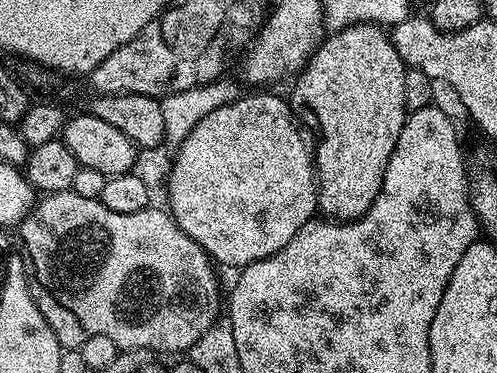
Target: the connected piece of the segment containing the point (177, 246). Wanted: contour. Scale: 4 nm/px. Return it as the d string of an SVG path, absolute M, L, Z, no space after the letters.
M72 189L55 191L46 194L42 199L45 199L42 203L41 200L34 202L28 215L21 220L19 232L21 231L21 239L25 242L23 255L27 260L29 292L35 305L39 305L39 313L43 313L47 325L51 325L51 329L61 342L62 348L73 347L73 349L77 349L80 348L83 341L87 341L89 335L102 335L103 337L111 337L111 341L115 341L118 349L126 351L147 349L154 353L160 353L160 351L185 353L203 337L207 330L211 329L213 323L222 314L223 291L221 295L221 287L217 284L218 268L206 251L194 239L187 237L187 233L183 233L183 229L179 229L179 225L173 220L168 210L161 208L160 211L156 205L150 205L139 213L111 213L111 209L107 209L107 205L103 205L100 199L79 197L79 193L75 193Z

